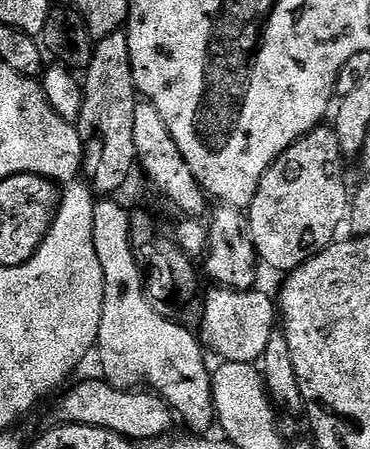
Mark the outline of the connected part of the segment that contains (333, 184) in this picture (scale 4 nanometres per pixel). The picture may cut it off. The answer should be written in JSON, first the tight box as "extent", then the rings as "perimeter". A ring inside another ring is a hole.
{"extent":[248,124,352,272],"perimeter":[[[323,124],[287,148],[268,168],[268,172],[264,172],[248,211],[248,221],[254,251],[265,265],[267,262],[272,269],[281,272],[292,271],[317,256],[339,237],[338,229],[344,226],[352,206],[351,191],[346,191],[346,166],[342,161],[344,155],[336,132]]]}

